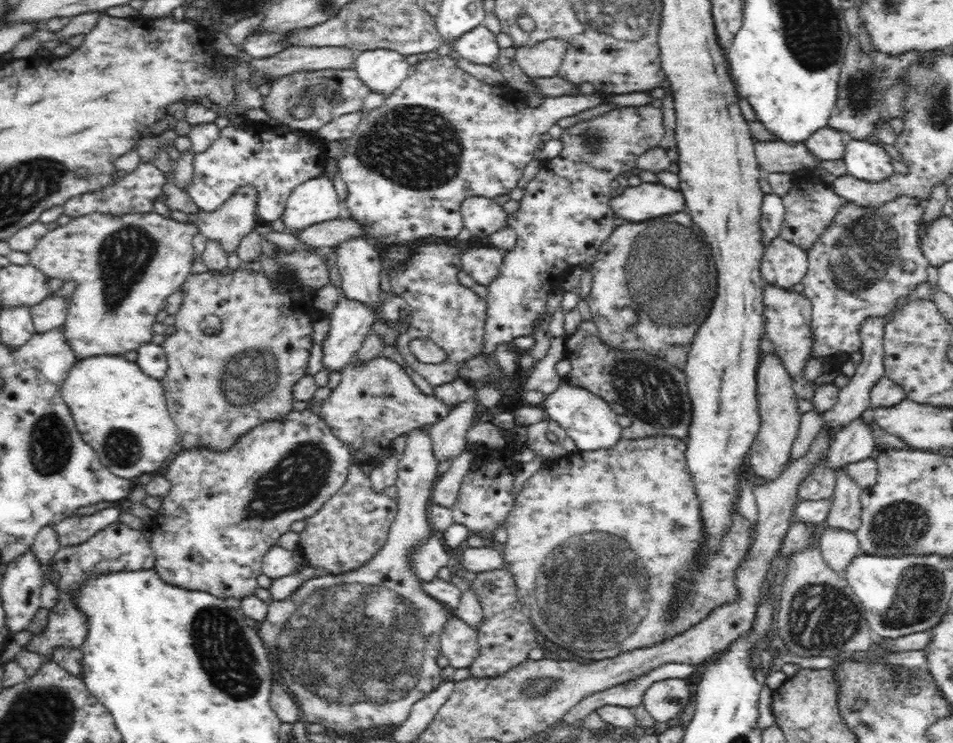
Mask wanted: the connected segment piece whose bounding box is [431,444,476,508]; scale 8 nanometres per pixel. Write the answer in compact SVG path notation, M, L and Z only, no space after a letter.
M468 444L466 450L462 451L453 461L441 477L437 478L434 485L434 490L431 494L431 502L439 504L446 508L452 508L452 504L458 496L458 488L460 482L464 478L464 474L470 470L470 460L472 460L472 448L475 444Z

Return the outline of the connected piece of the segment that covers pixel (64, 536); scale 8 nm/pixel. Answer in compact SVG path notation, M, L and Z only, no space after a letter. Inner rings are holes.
M108 507L88 516L76 514L64 518L55 525L59 543L62 547L82 544L109 524L119 521L121 514L120 510Z

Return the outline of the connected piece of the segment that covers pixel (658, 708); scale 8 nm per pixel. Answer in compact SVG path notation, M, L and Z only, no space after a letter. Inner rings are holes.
M668 678L653 682L644 693L643 707L659 723L675 719L692 700L688 682L682 678Z

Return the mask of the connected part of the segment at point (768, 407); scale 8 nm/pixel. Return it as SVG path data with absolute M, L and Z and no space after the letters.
M762 354L762 362L759 362L756 379L761 427L755 441L751 444L747 461L748 466L752 468L752 473L762 479L775 481L792 463L791 450L799 431L801 415L796 409L796 397L792 390L793 380L778 355Z

